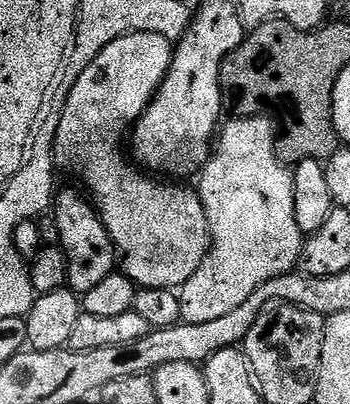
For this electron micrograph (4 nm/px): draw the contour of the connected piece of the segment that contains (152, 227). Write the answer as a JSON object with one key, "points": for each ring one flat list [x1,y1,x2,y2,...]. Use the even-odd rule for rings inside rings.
{"points":[[132,31,110,41,110,45,106,45,106,49,102,49,90,65,86,65,82,74,71,80,56,130,55,166,73,175,85,187,83,190,87,198,112,238,119,270,140,289,171,291,183,287,190,277,194,277,194,273,198,273,198,265,202,265,208,256,208,248,212,246,210,225,199,194,193,188,191,191,184,187,188,185,177,185,172,181,155,183,152,180,155,178,133,166,126,154,126,140,162,85,172,64,173,50,173,40,162,37,162,33]]}

